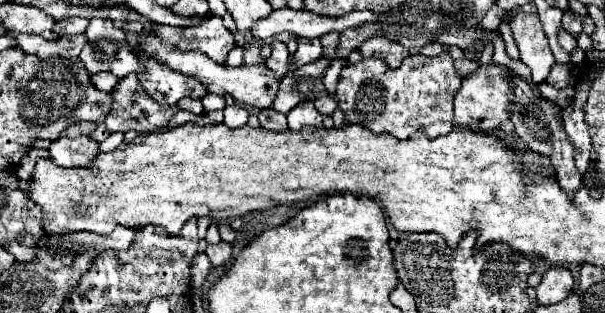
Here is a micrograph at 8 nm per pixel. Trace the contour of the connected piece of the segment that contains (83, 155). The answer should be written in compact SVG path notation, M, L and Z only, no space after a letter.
M89 136L61 137L49 147L51 160L63 168L91 168L99 154L99 142Z

